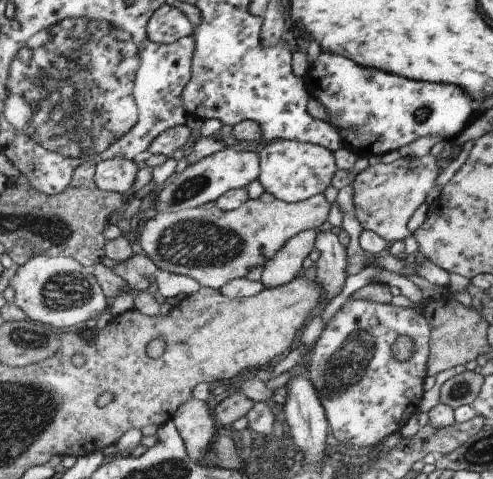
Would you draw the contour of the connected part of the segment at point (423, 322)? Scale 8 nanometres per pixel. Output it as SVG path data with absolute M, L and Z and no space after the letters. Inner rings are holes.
M350 298L332 316L315 344L306 377L321 390L329 425L338 442L350 444L354 448L380 445L391 434L400 431L413 414L419 414L420 400L425 392L423 386L427 377L430 341L428 321L414 307L397 307L390 303L380 304ZM400 336L410 336L414 340L412 356L404 362L396 360L392 354L392 346Z

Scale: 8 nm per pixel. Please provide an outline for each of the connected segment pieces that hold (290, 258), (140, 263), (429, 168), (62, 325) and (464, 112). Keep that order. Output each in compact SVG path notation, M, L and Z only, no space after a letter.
M317 230L299 232L270 262L265 266L262 282L266 289L280 288L290 284L304 270L302 264L314 250Z
M146 252L138 253L126 262L116 265L112 270L118 272L124 280L128 280L134 288L148 290L159 272L159 266Z
M430 152L417 159L400 157L392 163L379 163L359 172L353 181L353 206L361 226L376 232L389 244L408 238L412 233L406 224L434 188L440 174L436 160L437 155Z
M36 255L28 264L20 266L10 280L9 286L16 290L16 304L26 312L32 321L55 326L62 330L84 328L85 322L92 318L97 319L111 308L96 274L94 274L94 268L87 267L82 264L82 261L70 256Z
M328 49L320 51L303 79L311 96L326 108L328 122L341 134L344 147L358 157L383 156L420 136L453 140L476 107L476 102L454 84L407 79L361 66Z

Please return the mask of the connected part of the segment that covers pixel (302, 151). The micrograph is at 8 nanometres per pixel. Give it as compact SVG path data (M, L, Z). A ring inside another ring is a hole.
M278 140L265 147L261 155L263 169L260 179L264 182L267 192L290 203L304 202L314 194L324 192L332 180L332 174L336 172L332 152L322 145L298 140Z

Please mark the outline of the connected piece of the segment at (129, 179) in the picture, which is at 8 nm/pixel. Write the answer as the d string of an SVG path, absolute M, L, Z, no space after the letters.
M110 158L99 163L97 172L97 183L106 192L131 193L132 186L138 178L138 160L130 158Z

